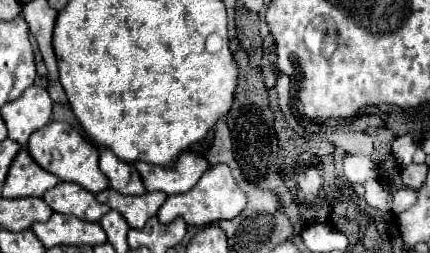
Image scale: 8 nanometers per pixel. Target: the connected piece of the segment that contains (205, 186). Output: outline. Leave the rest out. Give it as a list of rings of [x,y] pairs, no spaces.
[[[212,165],[210,171],[206,171],[202,175],[202,179],[186,193],[182,195],[170,195],[164,205],[158,211],[158,219],[160,223],[170,223],[176,217],[182,217],[188,225],[210,225],[214,221],[222,221],[222,219],[234,219],[242,209],[246,207],[246,195],[240,191],[240,187],[236,185],[228,165]]]

